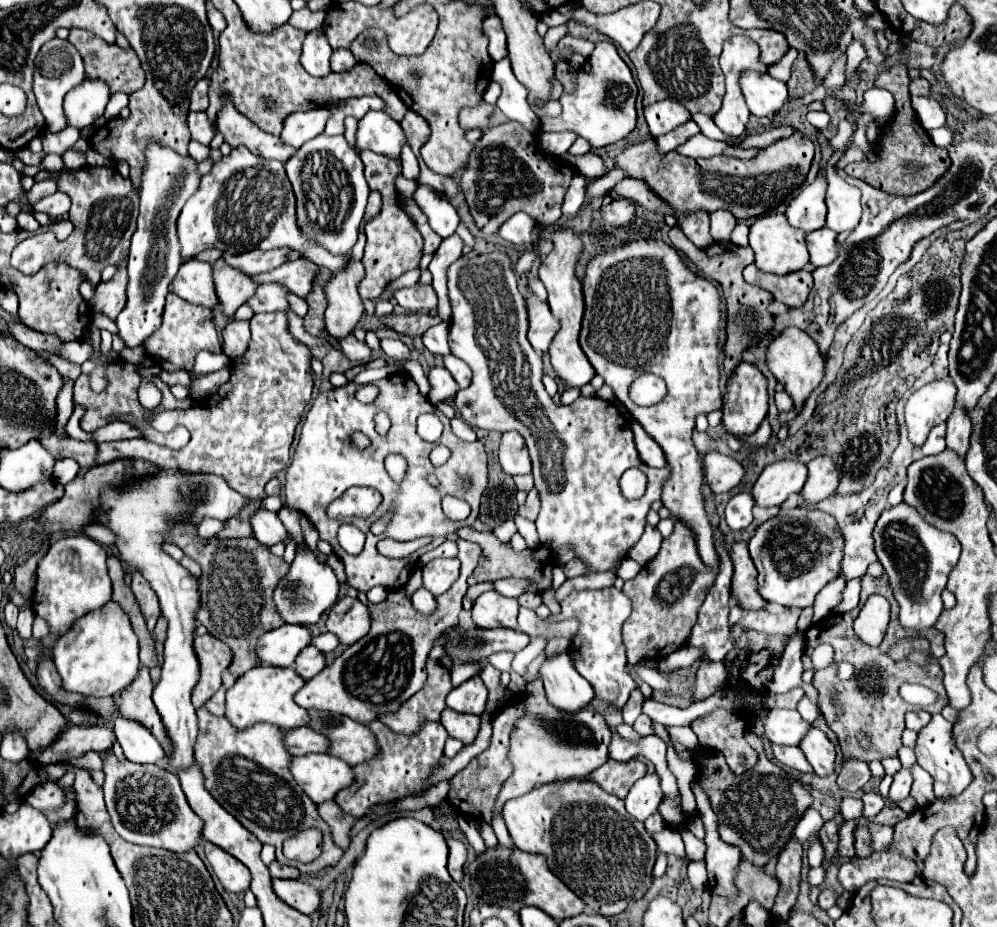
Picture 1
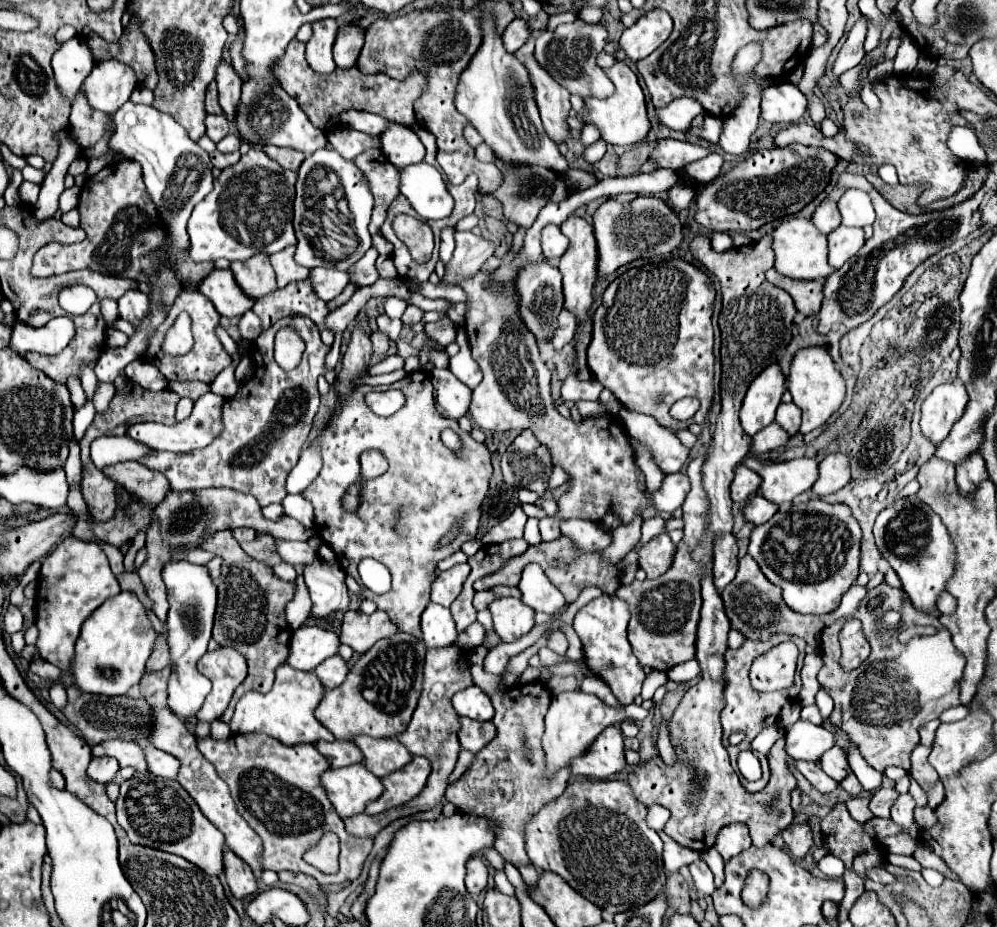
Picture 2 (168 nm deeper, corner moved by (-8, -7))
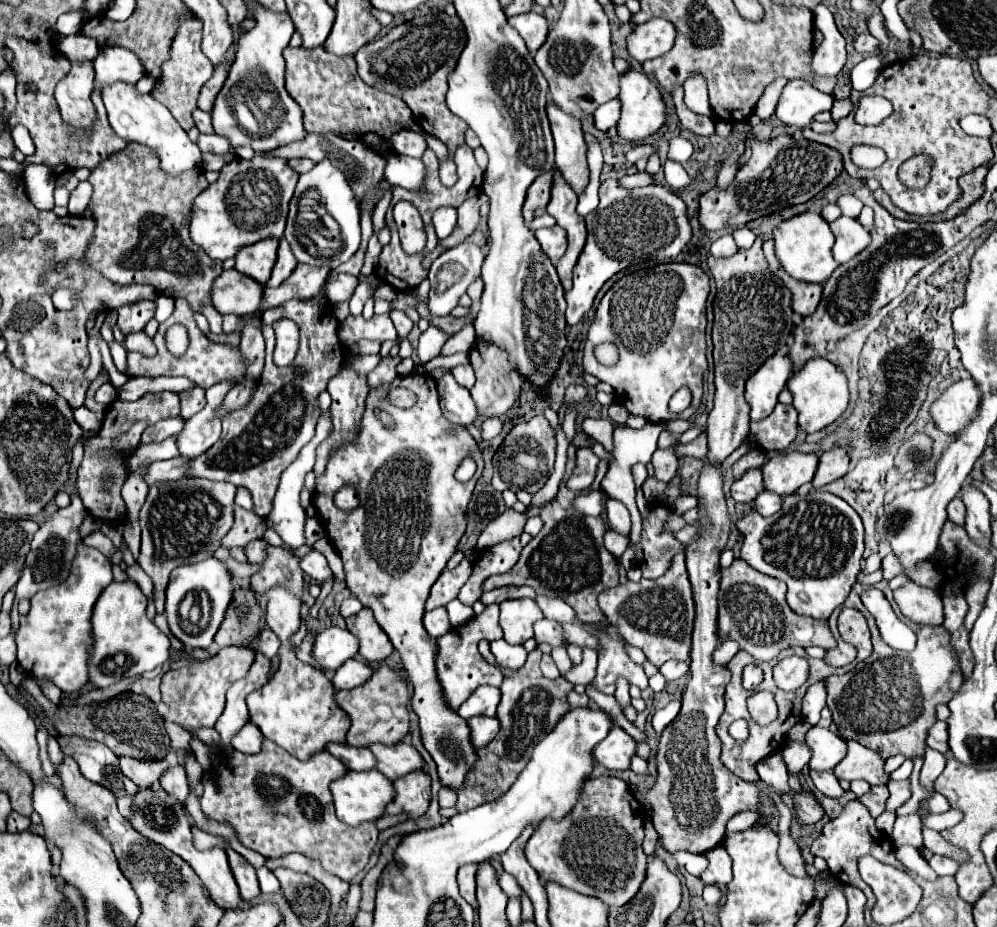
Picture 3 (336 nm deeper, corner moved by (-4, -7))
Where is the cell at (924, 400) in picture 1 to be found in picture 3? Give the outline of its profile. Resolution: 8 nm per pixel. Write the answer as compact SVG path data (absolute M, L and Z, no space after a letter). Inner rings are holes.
M973 377L949 385L931 405L931 417L945 433L959 433L975 419L981 403L981 391Z

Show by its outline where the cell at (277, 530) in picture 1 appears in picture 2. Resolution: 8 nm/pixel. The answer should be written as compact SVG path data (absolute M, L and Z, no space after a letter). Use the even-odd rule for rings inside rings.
M277 539L275 541L275 549L281 555L283 561L301 567L311 563L311 559L317 559L317 553L303 541L285 541L285 539Z

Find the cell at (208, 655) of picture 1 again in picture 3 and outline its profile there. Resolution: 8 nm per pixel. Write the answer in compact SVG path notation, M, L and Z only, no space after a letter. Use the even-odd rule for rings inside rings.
M225 647L209 661L201 661L191 667L169 669L163 675L163 683L161 683L163 703L169 707L169 721L181 725L191 735L195 735L195 731L201 727L213 727L225 709L225 691L233 681L243 679L243 675L249 673L253 661L255 661L253 649Z

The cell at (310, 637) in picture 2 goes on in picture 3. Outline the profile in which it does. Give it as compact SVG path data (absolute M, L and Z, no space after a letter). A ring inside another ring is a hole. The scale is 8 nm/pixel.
M327 627L325 631L317 633L313 657L321 665L321 669L335 671L347 659L353 659L357 651L359 651L359 639L353 633L339 627Z

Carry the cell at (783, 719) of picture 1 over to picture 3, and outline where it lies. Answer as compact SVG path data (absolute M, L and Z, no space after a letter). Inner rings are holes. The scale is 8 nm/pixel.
M811 727L805 735L807 745L813 751L809 767L815 771L833 771L835 765L847 755L847 741L829 729Z

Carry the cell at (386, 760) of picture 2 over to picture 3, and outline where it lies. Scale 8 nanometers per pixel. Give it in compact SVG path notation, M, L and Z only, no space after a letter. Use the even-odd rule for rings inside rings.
M403 741L397 745L375 743L375 745L371 745L371 751L377 757L377 769L391 781L395 781L407 773L419 771L425 765L421 753L409 741Z

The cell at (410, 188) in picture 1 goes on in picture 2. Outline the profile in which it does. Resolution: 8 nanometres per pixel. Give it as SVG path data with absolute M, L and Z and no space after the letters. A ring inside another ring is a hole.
M391 121L389 127L379 135L379 141L385 159L391 161L397 169L419 163L425 157L425 147L419 137L409 127L395 121Z

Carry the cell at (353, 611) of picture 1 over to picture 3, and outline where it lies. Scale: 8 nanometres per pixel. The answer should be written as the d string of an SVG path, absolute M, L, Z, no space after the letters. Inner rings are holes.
M363 607L357 615L351 615L345 619L347 621L347 629L359 637L359 653L371 661L371 663L379 663L383 659L387 659L395 647L391 645L387 633L379 627L379 623L373 617L373 611L369 607Z

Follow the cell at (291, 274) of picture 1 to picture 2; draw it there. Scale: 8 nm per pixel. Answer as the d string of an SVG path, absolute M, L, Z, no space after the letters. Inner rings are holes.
M315 267L309 271L311 273L311 285L315 289L315 293L323 299L323 301L331 301L335 299L343 287L349 283L345 271L339 269L325 269L325 267Z

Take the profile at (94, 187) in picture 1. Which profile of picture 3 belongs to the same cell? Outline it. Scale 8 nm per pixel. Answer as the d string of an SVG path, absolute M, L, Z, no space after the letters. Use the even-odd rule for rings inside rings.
M129 143L125 149L115 151L107 159L103 159L89 177L93 185L93 197L89 203L89 211L95 217L95 239L87 249L87 261L101 271L107 279L119 285L129 283L147 283L153 285L161 295L181 297L185 299L193 311L199 311L207 317L209 329L213 333L221 333L221 313L215 309L211 301L213 281L221 275L223 263L211 259L199 245L195 245L189 237L189 221L193 199L209 185L205 179L205 171L195 167L191 171L183 171L177 177L169 177L159 167L159 157L155 151L141 143Z

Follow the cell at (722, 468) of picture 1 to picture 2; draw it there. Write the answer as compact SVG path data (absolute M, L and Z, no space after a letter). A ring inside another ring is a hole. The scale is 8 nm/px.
M737 465L735 477L731 483L731 499L733 501L747 501L759 489L759 475L745 465Z

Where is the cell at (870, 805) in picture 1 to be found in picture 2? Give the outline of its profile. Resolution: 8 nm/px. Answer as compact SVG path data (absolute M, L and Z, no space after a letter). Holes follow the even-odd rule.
M881 787L879 791L873 793L869 809L871 809L871 813L875 817L885 817L887 819L889 817L889 809L895 803L895 799L897 799L897 791L895 789L883 789Z

